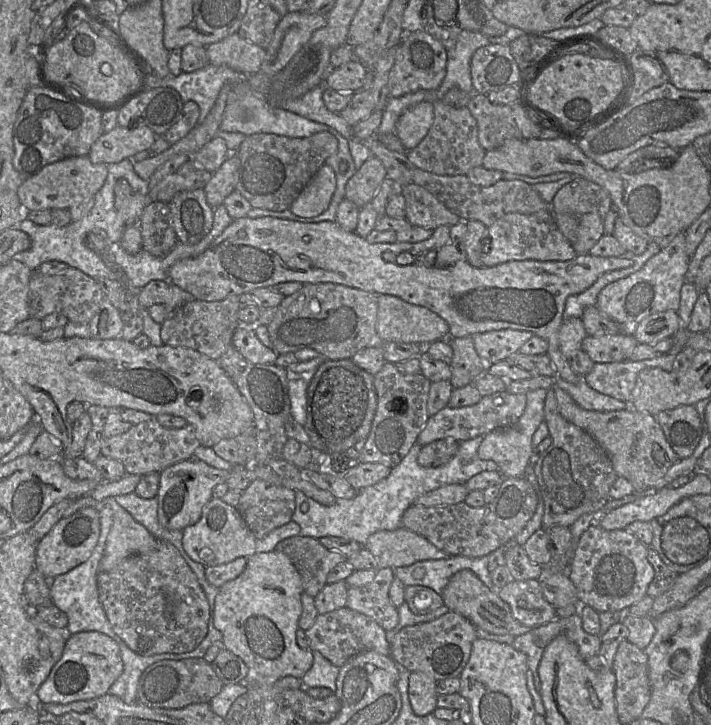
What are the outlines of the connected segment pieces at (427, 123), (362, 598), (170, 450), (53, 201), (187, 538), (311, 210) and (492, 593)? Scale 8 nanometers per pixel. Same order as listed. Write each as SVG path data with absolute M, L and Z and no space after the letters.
M422 101L401 115L394 134L400 139L406 150L410 150L423 140L433 121L433 103Z
M379 568L372 582L348 588L346 606L376 621L385 631L399 622L398 609L389 598L389 588L395 578L394 569Z
M156 419L132 425L125 433L105 438L101 445L101 454L121 462L127 474L145 475L162 472L164 469L183 460L194 457L195 449L200 445L193 425L178 429L162 426Z
M88 156L67 157L44 166L38 173L26 178L17 194L22 206L29 211L69 209L93 199L103 186L107 174L105 163L92 163Z
M212 497L203 507L200 519L182 530L185 551L197 563L208 566L226 564L239 557L256 553L257 538L251 532L237 507Z
M324 164L295 199L289 210L300 217L318 216L329 207L335 189L335 173L330 166Z
M469 569L460 570L449 579L443 590L442 599L449 610L462 615L471 621L475 627L479 627L491 634L509 634L516 637L530 630L529 627L521 624L513 617L509 605L498 596L497 590L488 588Z

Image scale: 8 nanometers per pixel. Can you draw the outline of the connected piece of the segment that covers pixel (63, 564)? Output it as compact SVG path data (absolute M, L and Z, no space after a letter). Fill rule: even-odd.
M84 507L69 517L61 518L53 528L38 541L35 568L46 578L55 578L74 569L91 556L99 535L99 512L94 507Z

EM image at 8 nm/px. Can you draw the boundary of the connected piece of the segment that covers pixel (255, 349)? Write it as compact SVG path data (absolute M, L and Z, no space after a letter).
M241 323L233 333L231 344L252 363L275 364L278 356L273 349L259 340L249 326Z

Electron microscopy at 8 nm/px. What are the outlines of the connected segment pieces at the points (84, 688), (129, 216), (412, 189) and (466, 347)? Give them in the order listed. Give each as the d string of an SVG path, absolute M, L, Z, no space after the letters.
M82 631L71 634L63 654L52 668L47 679L36 692L39 705L68 704L79 700L97 698L106 693L123 671L118 643L98 631Z
M124 178L114 184L114 195L115 209L126 226L137 224L144 208L152 201L150 196L135 191Z
M408 183L402 186L401 195L405 199L405 219L412 226L434 230L439 226L452 227L461 221L465 222L418 184Z
M472 336L450 338L453 357L450 383L454 389L463 387L486 372L487 363L477 354Z

